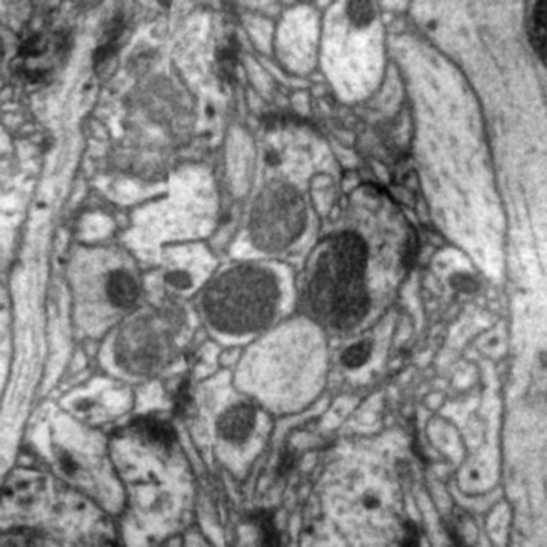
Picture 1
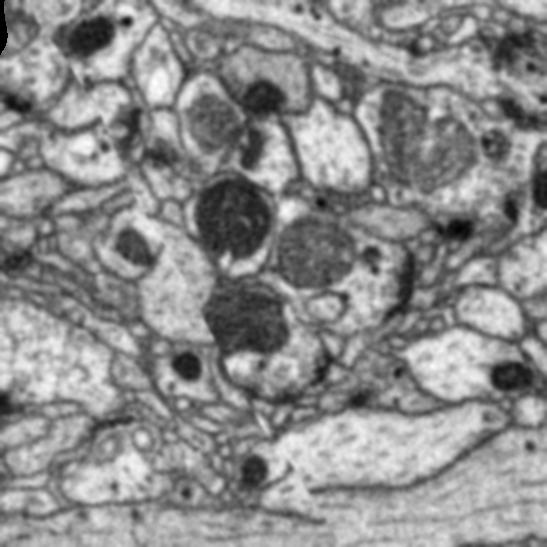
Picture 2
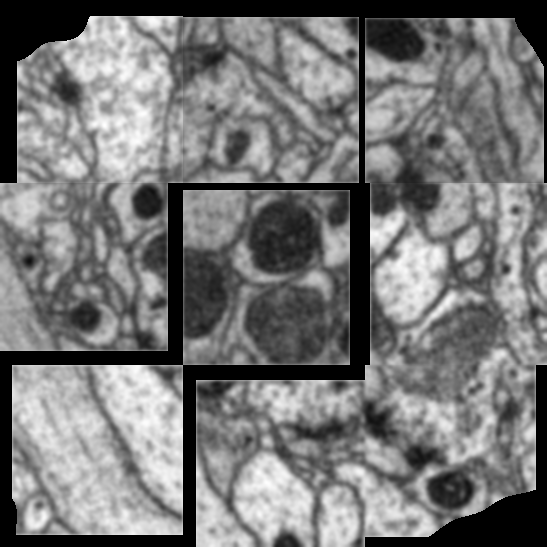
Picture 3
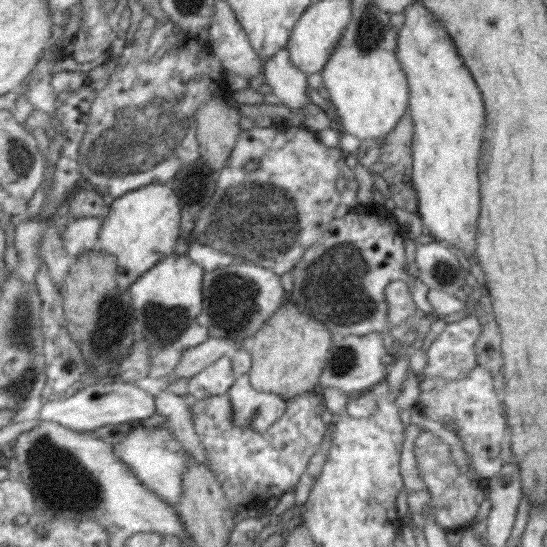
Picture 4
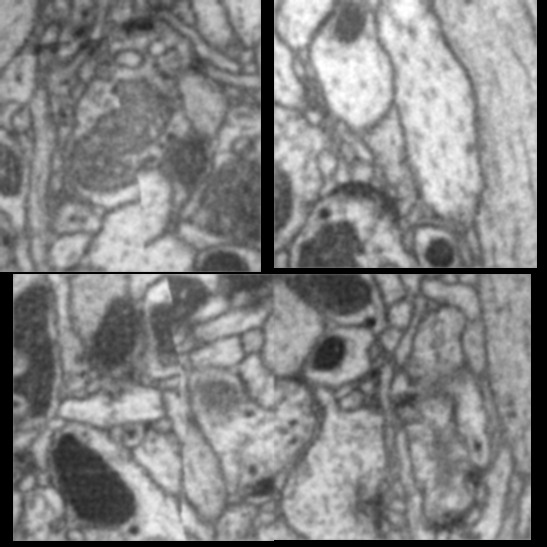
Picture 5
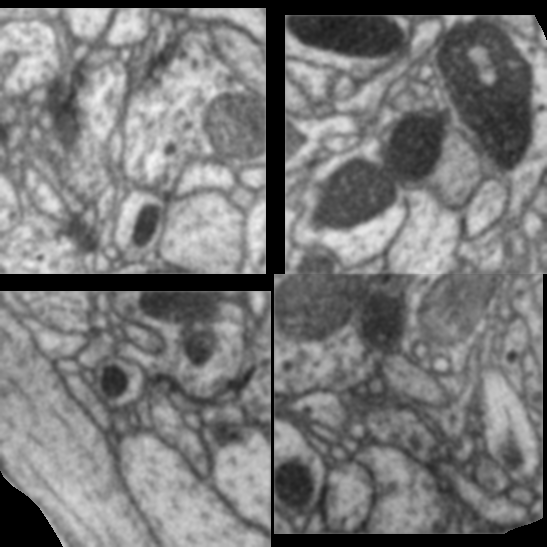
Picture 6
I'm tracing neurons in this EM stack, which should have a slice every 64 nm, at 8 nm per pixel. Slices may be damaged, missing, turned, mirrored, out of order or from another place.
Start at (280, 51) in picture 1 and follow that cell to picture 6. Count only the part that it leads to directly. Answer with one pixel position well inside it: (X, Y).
(346, 502)

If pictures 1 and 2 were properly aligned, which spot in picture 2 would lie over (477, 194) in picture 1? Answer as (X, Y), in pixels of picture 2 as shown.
(323, 470)

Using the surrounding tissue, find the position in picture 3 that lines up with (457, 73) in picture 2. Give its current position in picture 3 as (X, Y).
(530, 364)

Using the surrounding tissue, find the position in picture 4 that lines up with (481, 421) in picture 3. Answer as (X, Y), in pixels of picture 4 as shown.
(136, 59)

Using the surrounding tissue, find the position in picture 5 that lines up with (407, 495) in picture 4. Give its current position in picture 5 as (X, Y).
(393, 489)

